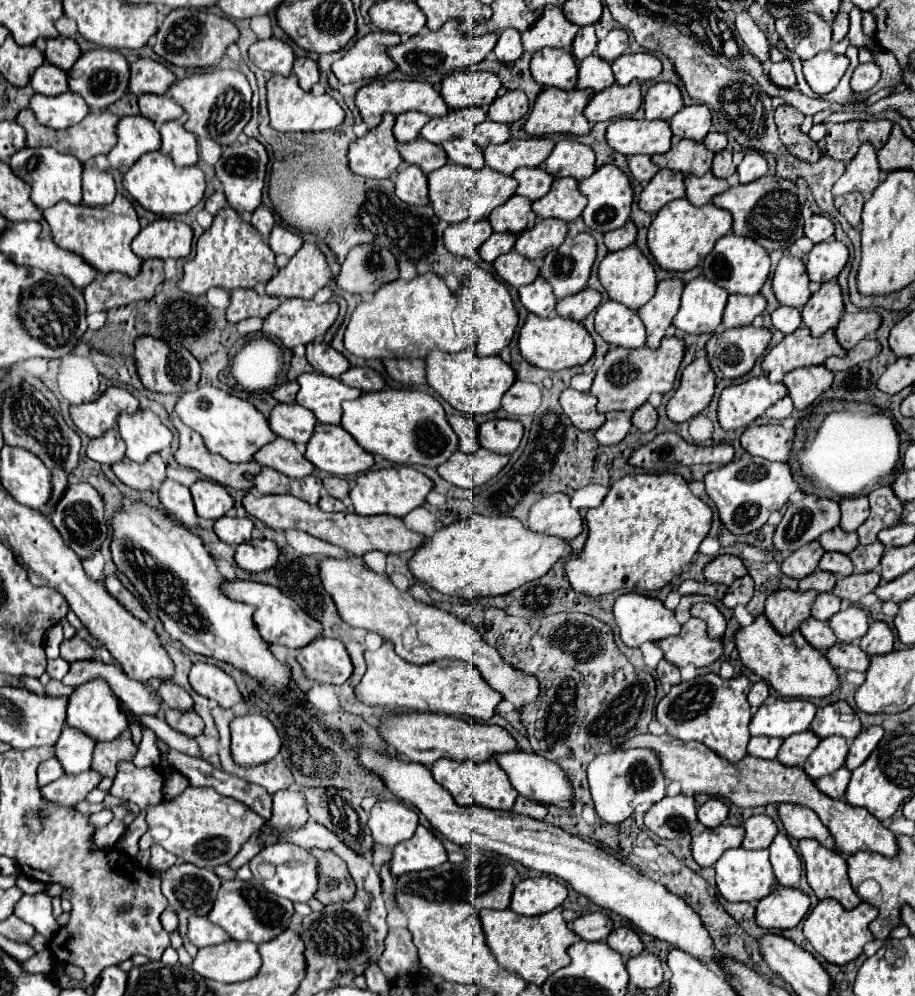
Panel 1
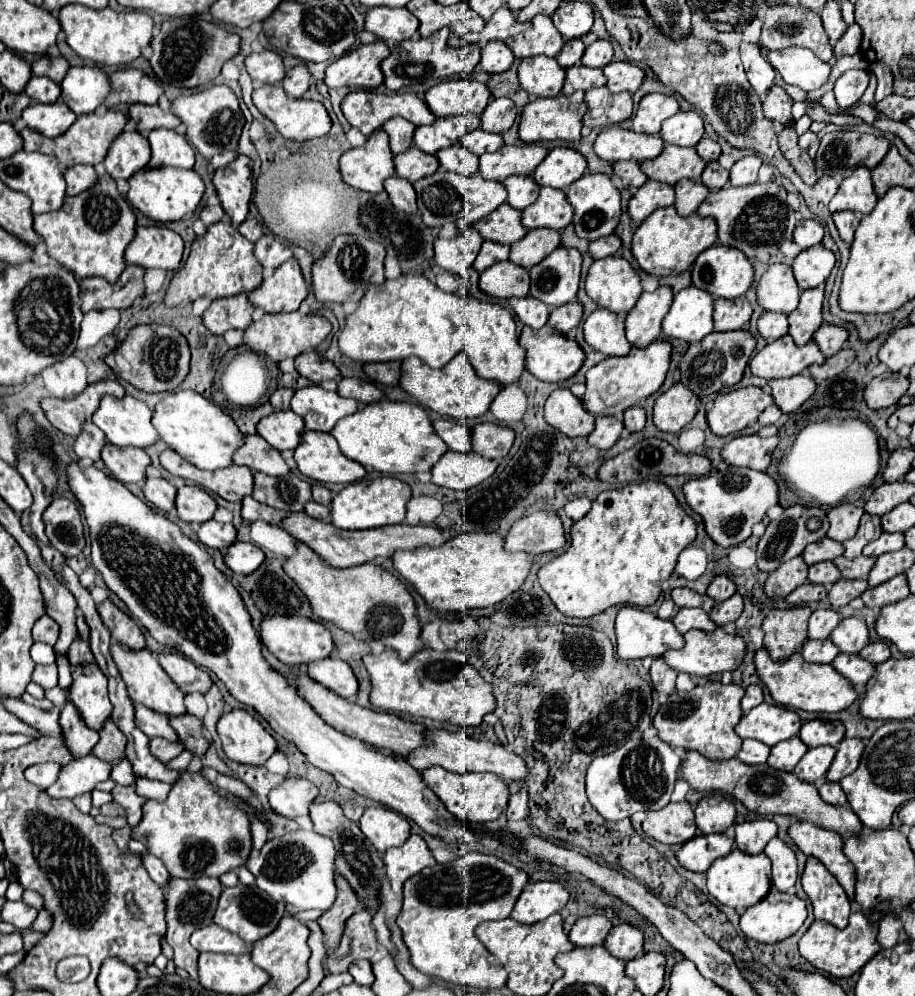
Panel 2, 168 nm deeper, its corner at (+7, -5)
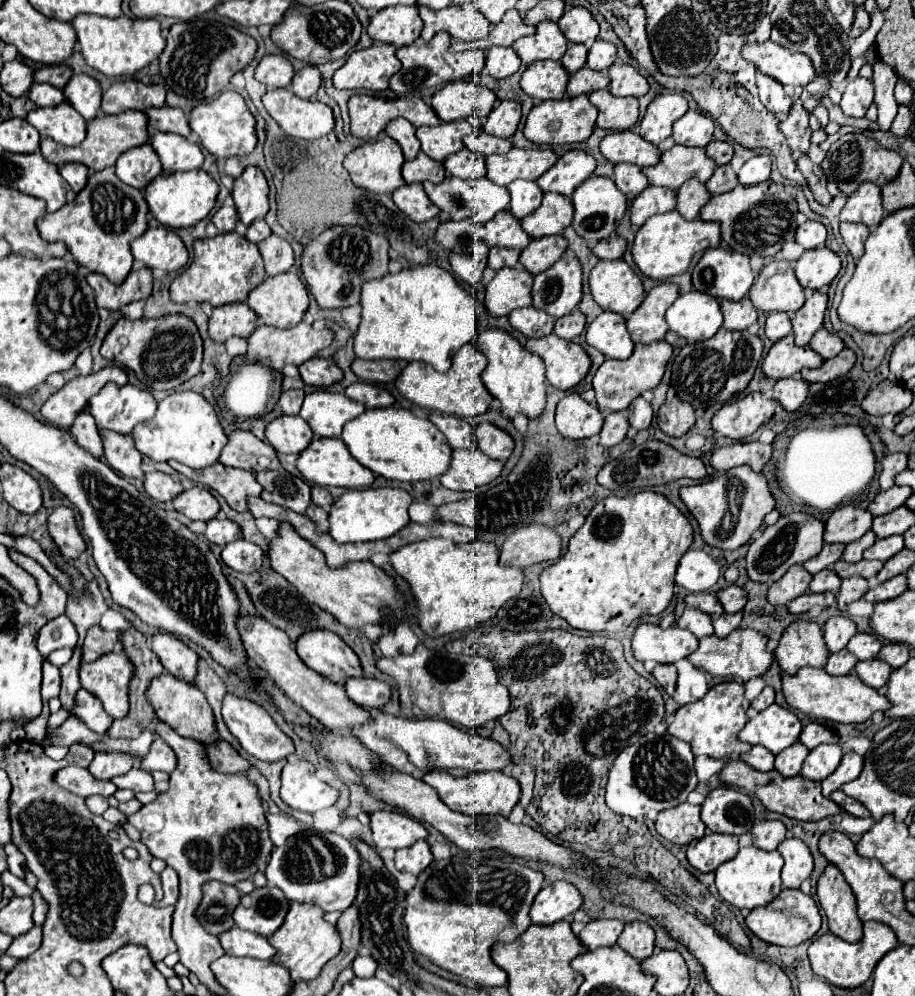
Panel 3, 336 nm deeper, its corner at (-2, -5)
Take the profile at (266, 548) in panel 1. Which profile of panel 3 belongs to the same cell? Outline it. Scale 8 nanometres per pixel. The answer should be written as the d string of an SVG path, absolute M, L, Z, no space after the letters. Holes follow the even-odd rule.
M236 539L224 547L222 561L234 571L252 573L252 571L260 569L262 555L264 555L264 551L258 545L246 541L246 539Z

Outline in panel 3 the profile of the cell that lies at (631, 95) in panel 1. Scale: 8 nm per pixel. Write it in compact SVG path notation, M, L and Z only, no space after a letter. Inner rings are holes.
M594 91L590 103L598 109L596 127L620 131L630 129L638 121L638 99L634 97L614 97L610 91Z

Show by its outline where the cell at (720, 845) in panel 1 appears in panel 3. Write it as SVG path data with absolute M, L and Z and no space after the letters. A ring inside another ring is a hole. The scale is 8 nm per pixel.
M708 833L702 839L692 841L686 849L688 863L702 873L716 871L718 865L732 859L736 853L738 853L738 837L722 833Z

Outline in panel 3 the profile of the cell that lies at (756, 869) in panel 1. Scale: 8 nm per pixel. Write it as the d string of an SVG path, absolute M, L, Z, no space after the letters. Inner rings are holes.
M754 845L742 847L736 853L736 857L732 857L730 861L724 861L716 869L716 889L724 901L728 901L730 905L734 905L738 909L762 907L762 905L768 905L782 889L780 869L782 869L782 859L780 859L778 851L766 853Z

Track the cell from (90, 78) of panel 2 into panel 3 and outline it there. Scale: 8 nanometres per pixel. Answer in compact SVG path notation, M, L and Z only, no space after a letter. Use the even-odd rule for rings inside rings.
M74 75L66 87L62 89L66 101L86 119L94 119L100 109L102 101L102 89L100 83L88 75Z

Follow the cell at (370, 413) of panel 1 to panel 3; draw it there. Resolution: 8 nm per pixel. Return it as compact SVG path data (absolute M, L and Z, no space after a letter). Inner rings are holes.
M384 407L366 409L360 417L348 421L342 430L342 441L346 443L350 455L374 475L382 475L394 481L426 481L444 475L450 467L452 449L428 419L416 417L408 409Z

